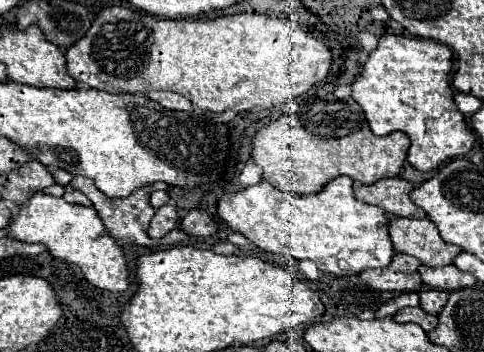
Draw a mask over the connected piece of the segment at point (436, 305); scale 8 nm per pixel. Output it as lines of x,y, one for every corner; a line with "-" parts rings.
425,288
425,290
419,292
419,308
425,310
427,314
431,314
431,316
437,316
441,312
441,308
445,306
447,298
449,298
449,292

